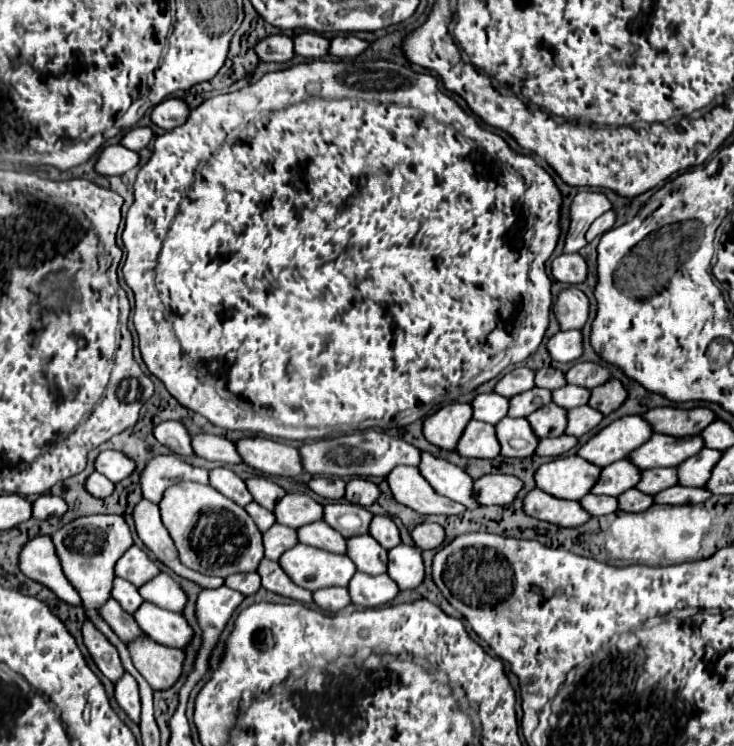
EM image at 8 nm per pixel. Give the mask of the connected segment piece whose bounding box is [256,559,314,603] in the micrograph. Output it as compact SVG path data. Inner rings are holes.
M264 559L260 563L260 567L256 569L256 573L262 577L262 587L272 591L272 593L290 597L290 599L300 601L300 603L312 603L314 601L312 593L308 589L302 589L296 583L292 583L292 579L284 573L280 563L276 563L276 561Z

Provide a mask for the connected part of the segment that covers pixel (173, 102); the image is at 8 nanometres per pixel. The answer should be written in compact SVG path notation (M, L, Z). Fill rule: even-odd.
M166 99L166 101L162 101L160 105L154 107L152 121L158 127L170 131L170 129L182 125L188 119L188 115L190 115L190 105L186 101L182 101L182 99Z

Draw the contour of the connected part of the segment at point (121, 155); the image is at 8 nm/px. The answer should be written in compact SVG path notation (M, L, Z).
M108 145L98 157L96 171L100 175L124 175L130 169L134 169L138 163L140 163L140 157L136 151L124 145Z

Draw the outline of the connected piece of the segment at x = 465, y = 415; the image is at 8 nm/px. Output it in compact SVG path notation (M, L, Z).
M450 403L424 421L424 437L440 449L456 449L468 421L472 419L470 403Z

